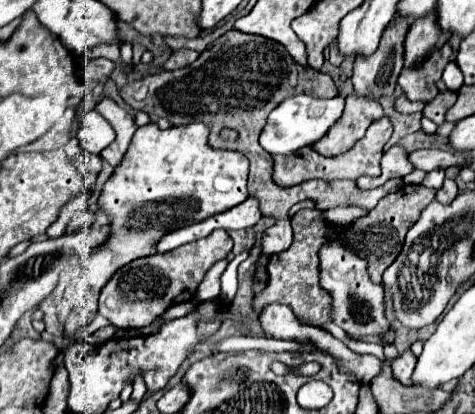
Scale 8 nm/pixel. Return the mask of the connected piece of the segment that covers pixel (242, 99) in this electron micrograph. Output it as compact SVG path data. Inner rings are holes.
M229 30L221 38L217 38L207 50L189 66L171 70L171 72L159 72L145 76L143 80L125 84L119 88L121 98L133 108L133 110L143 110L149 116L159 116L167 118L173 126L189 124L189 122L203 122L209 126L211 134L211 146L213 148L223 148L223 150L237 150L241 152L251 168L249 168L249 194L259 198L261 202L261 212L263 216L273 216L279 222L279 232L271 232L271 254L287 250L291 244L279 244L285 242L281 236L283 232L291 234L289 218L287 212L293 204L301 200L313 200L317 210L329 210L335 206L343 204L359 204L369 210L375 208L375 204L395 192L403 182L399 178L389 180L387 184L369 190L369 192L359 192L357 186L349 180L335 180L335 182L319 182L319 180L307 180L299 186L283 188L277 186L271 178L271 154L265 152L259 146L259 134L265 126L265 120L269 112L279 106L285 98L295 96L295 94L311 94L311 96L321 96L321 98L331 98L337 96L337 86L331 76L321 74L313 68L303 68L297 62L291 60L287 50L279 46L273 40L267 40L263 36L251 36L243 34L239 30ZM223 128L231 128L239 134L235 142L225 142L219 138L219 132Z

